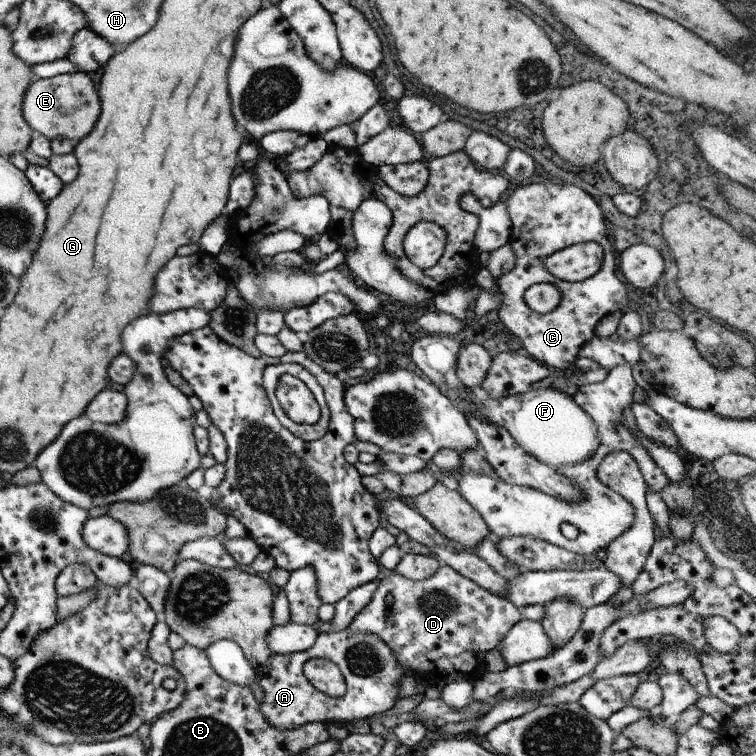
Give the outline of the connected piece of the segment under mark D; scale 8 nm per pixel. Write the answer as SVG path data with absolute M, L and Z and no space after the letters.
M440 565L433 575L420 581L395 572L378 580L368 603L345 630L376 636L390 648L405 674L422 677L419 682L425 687L445 686L453 681L473 684L487 672L484 656L519 620L513 603L467 580L453 567Z

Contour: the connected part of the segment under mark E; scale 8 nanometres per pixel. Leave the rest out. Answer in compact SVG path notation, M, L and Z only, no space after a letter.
M77 71L76 73L65 73L48 79L31 81L24 92L21 110L25 122L35 134L46 136L49 140L55 137L65 137L75 143L93 128L93 124L99 116L99 100L97 100L97 92L95 92L87 73Z

